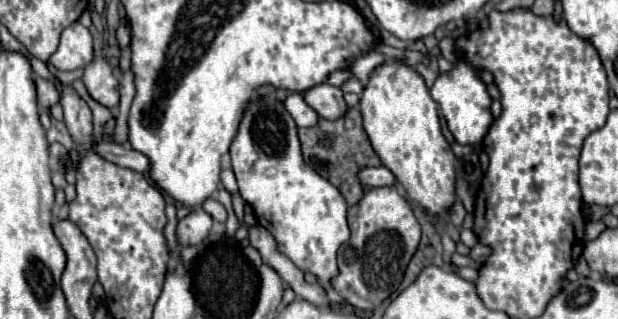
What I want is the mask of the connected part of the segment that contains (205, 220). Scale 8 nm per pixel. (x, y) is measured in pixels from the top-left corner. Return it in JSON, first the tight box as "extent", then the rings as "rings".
{"extent":[175,208,213,246],"rings":[[[195,208],[191,210],[185,218],[181,218],[177,222],[177,230],[175,230],[175,238],[179,246],[199,246],[211,230],[213,218],[203,210],[203,208]]]}

